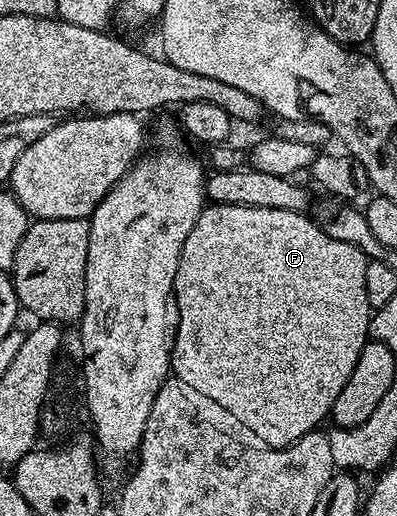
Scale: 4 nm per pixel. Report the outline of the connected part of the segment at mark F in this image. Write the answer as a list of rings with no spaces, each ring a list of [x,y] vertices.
[[[208,204],[203,214],[193,223],[193,231],[189,231],[189,239],[185,239],[185,247],[181,251],[181,263],[177,267],[175,287],[173,290],[174,308],[179,308],[179,330],[174,330],[171,345],[171,373],[181,383],[189,383],[189,387],[201,391],[213,403],[221,403],[225,411],[235,416],[235,420],[257,439],[261,439],[274,449],[282,449],[293,444],[306,433],[316,432],[324,420],[328,420],[337,395],[341,395],[341,387],[353,375],[353,367],[357,367],[357,359],[361,347],[369,339],[371,331],[372,308],[369,295],[365,295],[365,267],[368,257],[357,247],[349,243],[341,243],[341,239],[333,239],[318,224],[310,221],[307,213],[293,211],[277,211],[273,207],[245,207],[244,205]]]

